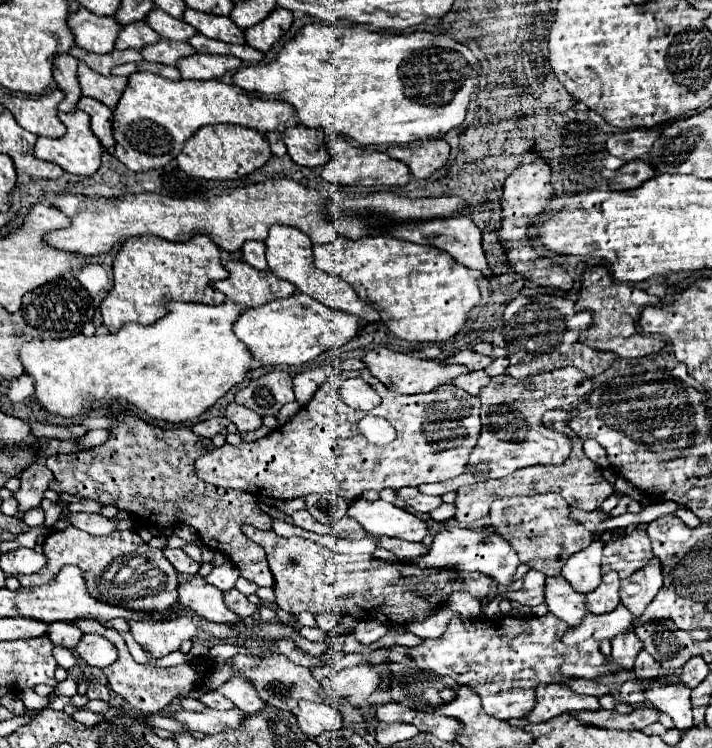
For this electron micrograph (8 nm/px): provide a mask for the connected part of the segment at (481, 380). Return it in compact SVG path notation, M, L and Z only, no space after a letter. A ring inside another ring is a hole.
M478 370L478 372L470 372L470 374L464 374L464 376L458 376L452 380L454 386L466 390L468 394L472 396L478 396L478 392L490 382L490 376L484 372L484 370Z

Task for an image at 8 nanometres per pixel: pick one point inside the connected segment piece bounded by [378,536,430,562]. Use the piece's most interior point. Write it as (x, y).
(408, 551)

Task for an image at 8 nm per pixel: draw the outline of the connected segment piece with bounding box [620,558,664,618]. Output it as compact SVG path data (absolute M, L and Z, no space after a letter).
M650 558L650 562L620 582L620 598L626 608L638 618L646 606L652 602L652 598L662 588L662 566L658 564L658 558Z

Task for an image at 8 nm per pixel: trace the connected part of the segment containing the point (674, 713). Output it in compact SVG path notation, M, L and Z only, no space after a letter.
M682 682L672 684L652 684L646 690L646 698L658 708L666 712L678 730L690 730L694 726L692 706L690 706L690 688Z

